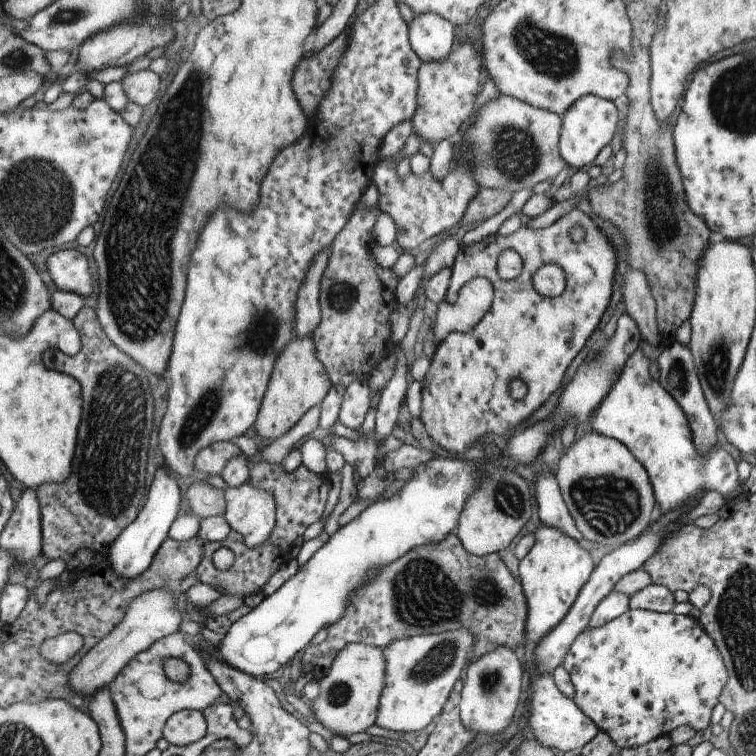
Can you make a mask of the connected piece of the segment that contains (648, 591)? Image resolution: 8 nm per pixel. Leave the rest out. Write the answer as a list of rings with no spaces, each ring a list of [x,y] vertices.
[[[654,583],[637,590],[628,598],[628,609],[644,609],[657,613],[672,613],[674,604],[673,592]]]

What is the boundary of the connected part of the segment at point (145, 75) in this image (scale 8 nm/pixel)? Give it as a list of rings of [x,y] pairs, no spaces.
[[[144,69],[124,75],[120,80],[120,86],[127,101],[143,107],[155,99],[160,82],[161,76]]]

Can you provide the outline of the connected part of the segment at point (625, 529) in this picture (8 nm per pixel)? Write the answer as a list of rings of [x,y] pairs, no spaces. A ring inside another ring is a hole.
[[[586,432],[557,460],[554,474],[565,507],[584,540],[615,548],[634,540],[649,525],[654,506],[649,478],[630,451],[612,437]]]

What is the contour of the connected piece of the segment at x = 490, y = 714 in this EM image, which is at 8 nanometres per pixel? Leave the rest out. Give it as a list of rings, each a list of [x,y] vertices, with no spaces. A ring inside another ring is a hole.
[[[503,645],[471,661],[465,668],[465,680],[460,691],[458,718],[461,725],[475,734],[479,732],[496,736],[502,733],[513,718],[521,692],[521,676],[523,670],[519,660],[513,650]]]

